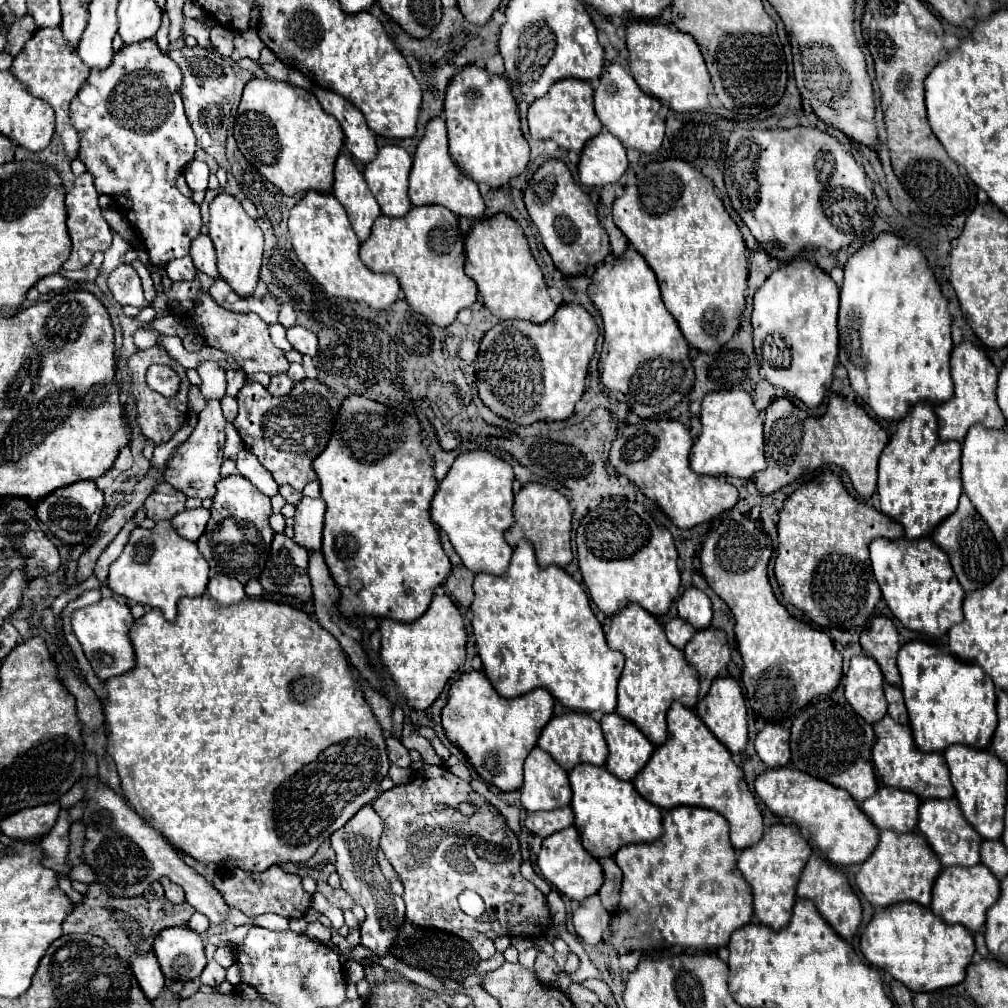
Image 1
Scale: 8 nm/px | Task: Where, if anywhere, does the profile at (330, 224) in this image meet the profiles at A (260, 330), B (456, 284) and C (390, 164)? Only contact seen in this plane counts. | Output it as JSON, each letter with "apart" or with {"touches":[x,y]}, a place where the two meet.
{"A":"apart","B":{"touches":[379,272]},"C":"apart"}

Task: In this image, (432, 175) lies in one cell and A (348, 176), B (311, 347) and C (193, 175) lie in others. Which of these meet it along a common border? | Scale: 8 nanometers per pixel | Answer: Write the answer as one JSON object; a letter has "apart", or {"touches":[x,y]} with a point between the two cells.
{"A":"apart","B":"apart","C":"apart"}

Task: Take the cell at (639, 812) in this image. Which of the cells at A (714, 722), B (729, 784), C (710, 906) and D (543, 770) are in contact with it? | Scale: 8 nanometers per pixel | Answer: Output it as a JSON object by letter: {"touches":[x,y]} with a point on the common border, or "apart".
{"A":"apart","B":{"touches":[643,797]},"C":{"touches":[645,842]},"D":{"touches":[570,788]}}

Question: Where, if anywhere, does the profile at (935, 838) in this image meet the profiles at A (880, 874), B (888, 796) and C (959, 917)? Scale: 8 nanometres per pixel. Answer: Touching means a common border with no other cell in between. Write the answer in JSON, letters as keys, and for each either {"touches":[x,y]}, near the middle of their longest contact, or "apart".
{"A":{"touches":[931,848]},"B":{"touches":[918,815]},"C":{"touches":[961,865]}}

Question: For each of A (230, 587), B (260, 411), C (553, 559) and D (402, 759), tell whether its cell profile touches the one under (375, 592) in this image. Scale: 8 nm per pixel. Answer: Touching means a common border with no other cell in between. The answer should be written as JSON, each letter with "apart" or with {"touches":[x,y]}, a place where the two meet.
{"A":"apart","B":{"touches":[327,442]},"C":"apart","D":"apart"}

